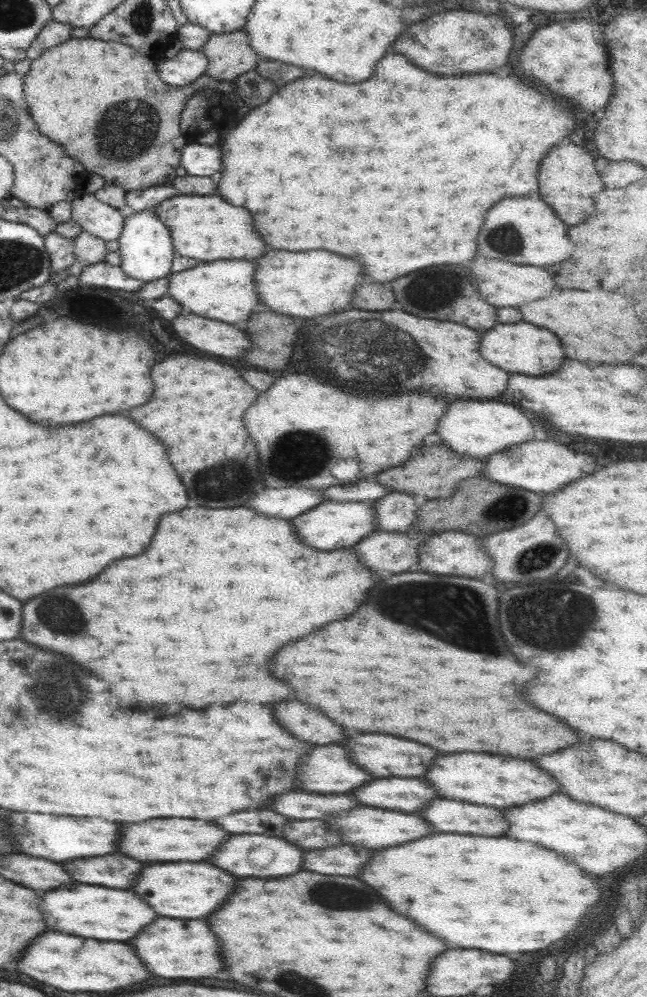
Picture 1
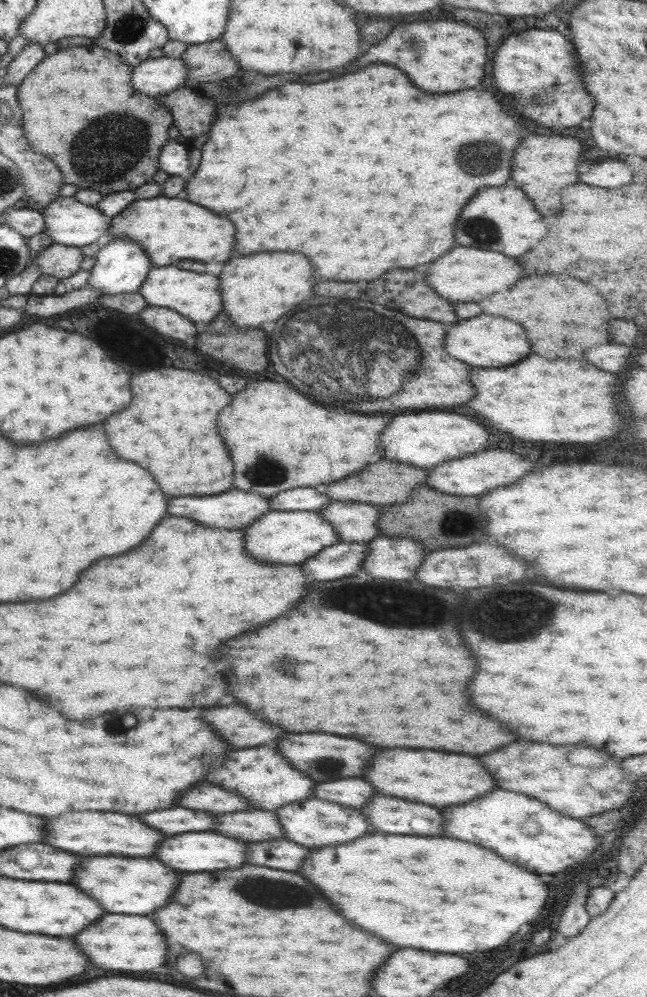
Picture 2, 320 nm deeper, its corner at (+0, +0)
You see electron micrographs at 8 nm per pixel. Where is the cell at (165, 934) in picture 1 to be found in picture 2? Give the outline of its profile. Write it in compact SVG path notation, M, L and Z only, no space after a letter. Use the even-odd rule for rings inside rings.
M103 914L99 920L83 928L83 932L73 936L79 952L85 954L89 964L105 970L121 972L149 972L165 964L165 942L155 924L145 916L125 916L125 914Z

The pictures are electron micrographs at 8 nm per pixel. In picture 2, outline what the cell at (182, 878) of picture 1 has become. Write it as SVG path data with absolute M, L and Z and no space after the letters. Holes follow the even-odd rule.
M95 856L83 858L73 872L73 882L93 898L99 908L111 914L137 914L147 916L155 908L163 906L177 886L179 872L165 868L153 858L119 858L119 856Z

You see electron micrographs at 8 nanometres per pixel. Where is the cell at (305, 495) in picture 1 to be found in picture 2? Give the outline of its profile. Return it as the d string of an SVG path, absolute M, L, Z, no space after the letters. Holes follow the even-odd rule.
M233 488L219 494L209 496L179 496L167 498L167 514L169 516L183 516L211 529L239 530L249 526L251 521L269 511L268 499L259 494L245 492Z

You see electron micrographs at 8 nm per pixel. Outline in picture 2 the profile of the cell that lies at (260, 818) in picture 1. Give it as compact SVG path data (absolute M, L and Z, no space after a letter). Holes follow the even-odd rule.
M167 808L167 810L153 810L147 814L137 816L143 824L159 830L165 836L181 834L181 832L205 832L213 828L213 814L205 812L191 812L185 808Z

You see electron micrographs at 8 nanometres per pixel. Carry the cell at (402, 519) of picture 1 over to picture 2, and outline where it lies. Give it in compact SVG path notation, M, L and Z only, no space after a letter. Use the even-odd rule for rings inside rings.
M329 501L317 513L333 527L339 541L366 543L380 536L376 518L381 509L376 511L370 505L363 502Z

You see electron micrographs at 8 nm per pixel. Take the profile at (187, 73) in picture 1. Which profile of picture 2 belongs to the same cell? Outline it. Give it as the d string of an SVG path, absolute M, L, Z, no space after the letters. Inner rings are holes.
M150 57L132 67L130 85L135 92L156 97L184 84L187 67L175 58Z

